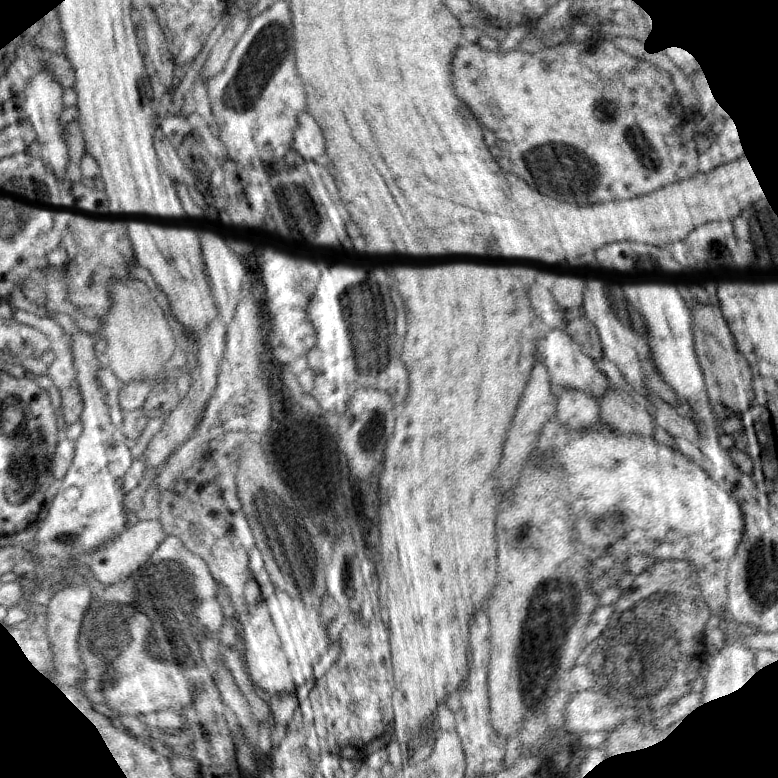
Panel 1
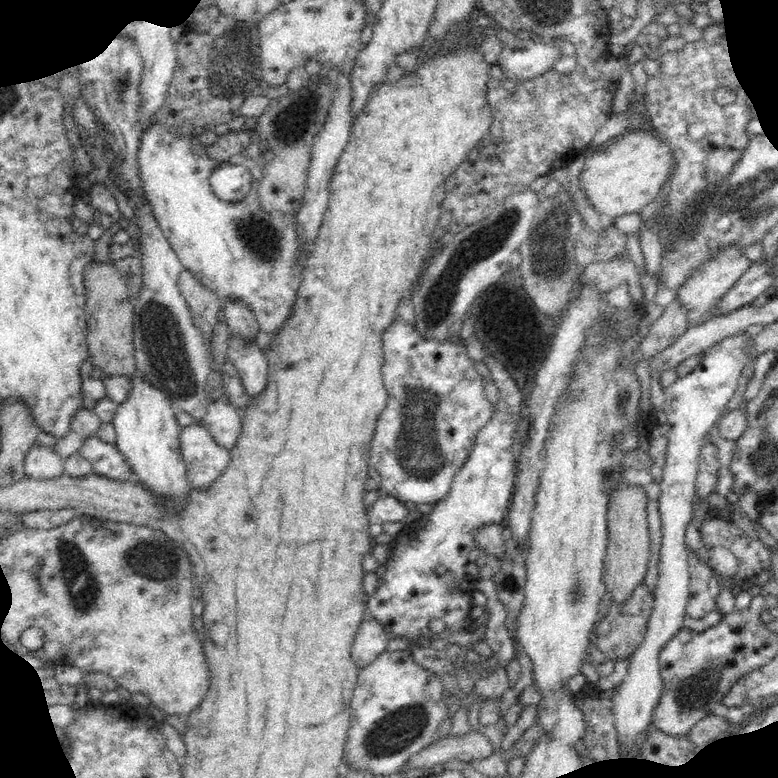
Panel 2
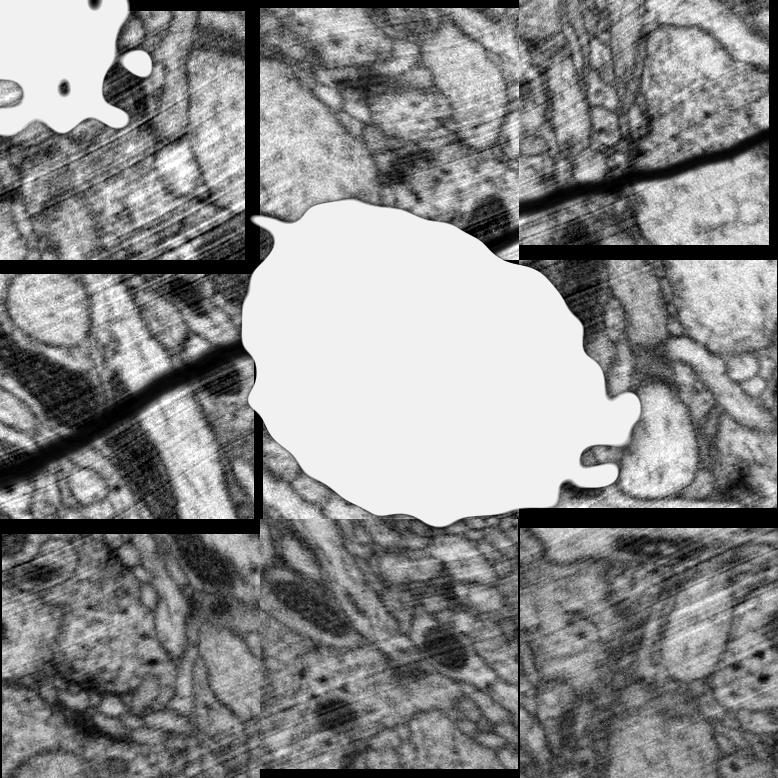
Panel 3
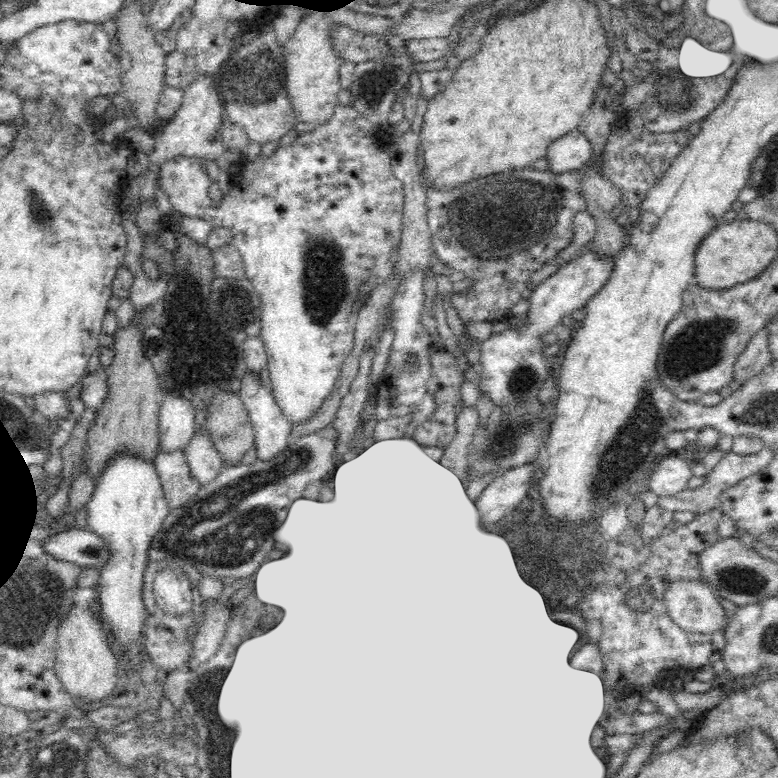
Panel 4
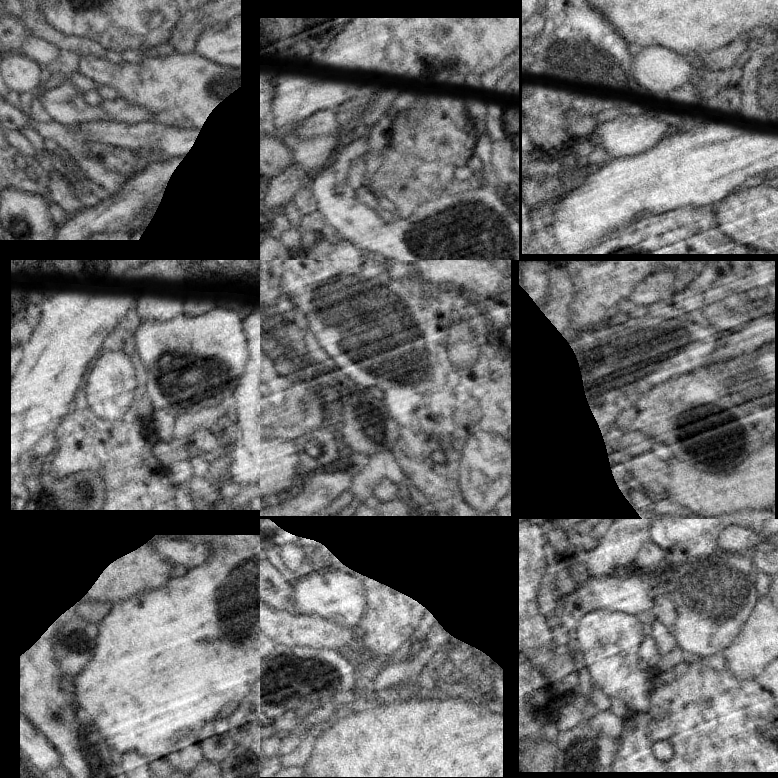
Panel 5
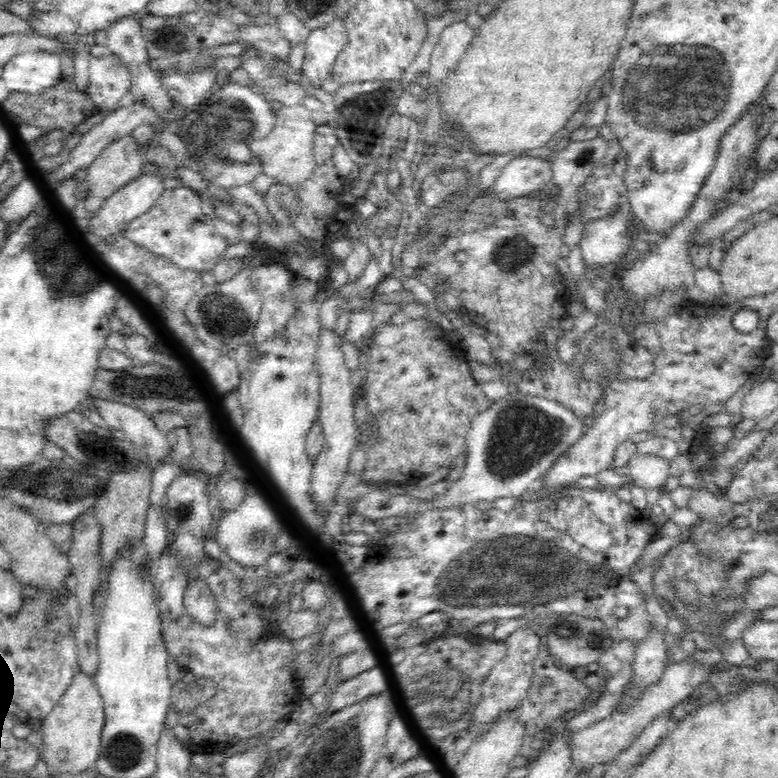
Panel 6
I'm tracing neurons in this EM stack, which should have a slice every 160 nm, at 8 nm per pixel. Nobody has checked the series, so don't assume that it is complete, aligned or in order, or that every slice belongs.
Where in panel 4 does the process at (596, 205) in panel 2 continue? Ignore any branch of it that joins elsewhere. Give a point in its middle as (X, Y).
(737, 251)

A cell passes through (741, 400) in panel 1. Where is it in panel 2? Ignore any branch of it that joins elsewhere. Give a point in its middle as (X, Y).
(110, 311)

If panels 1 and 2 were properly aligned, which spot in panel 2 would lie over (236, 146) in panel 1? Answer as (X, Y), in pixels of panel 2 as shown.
(442, 675)

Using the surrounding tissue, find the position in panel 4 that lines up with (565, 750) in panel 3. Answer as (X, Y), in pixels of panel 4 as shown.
(212, 751)

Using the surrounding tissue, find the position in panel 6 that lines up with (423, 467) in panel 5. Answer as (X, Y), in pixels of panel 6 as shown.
(637, 637)

